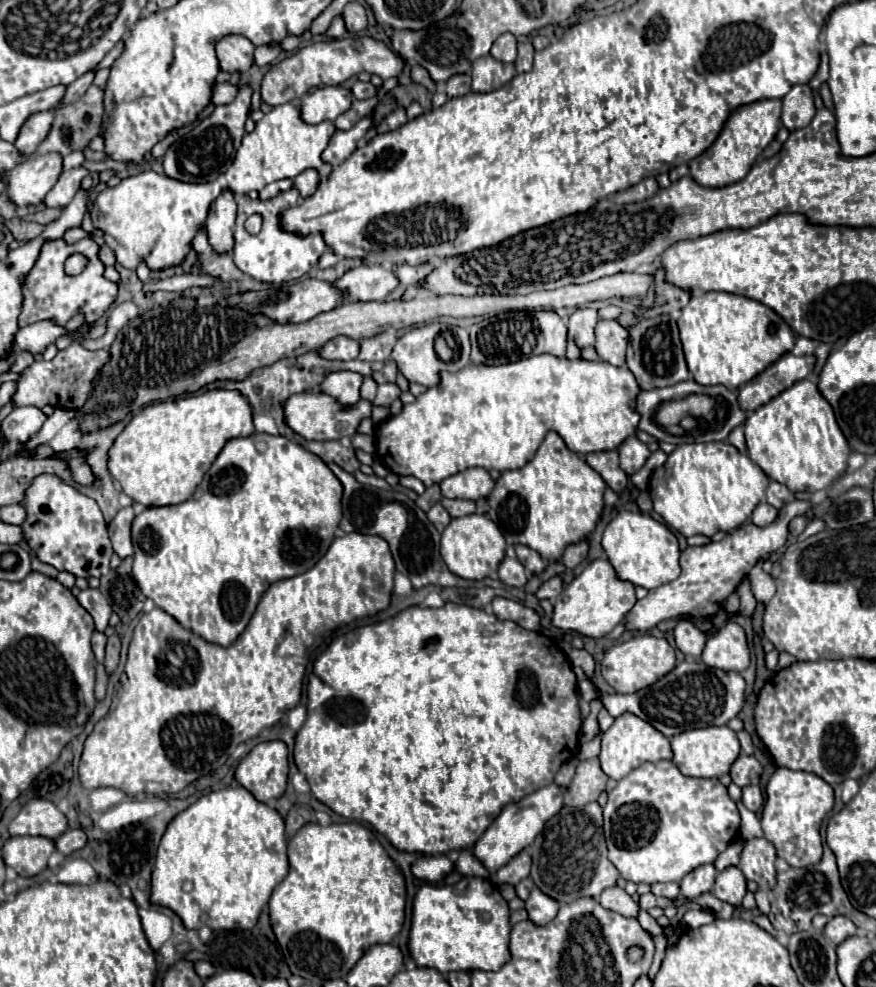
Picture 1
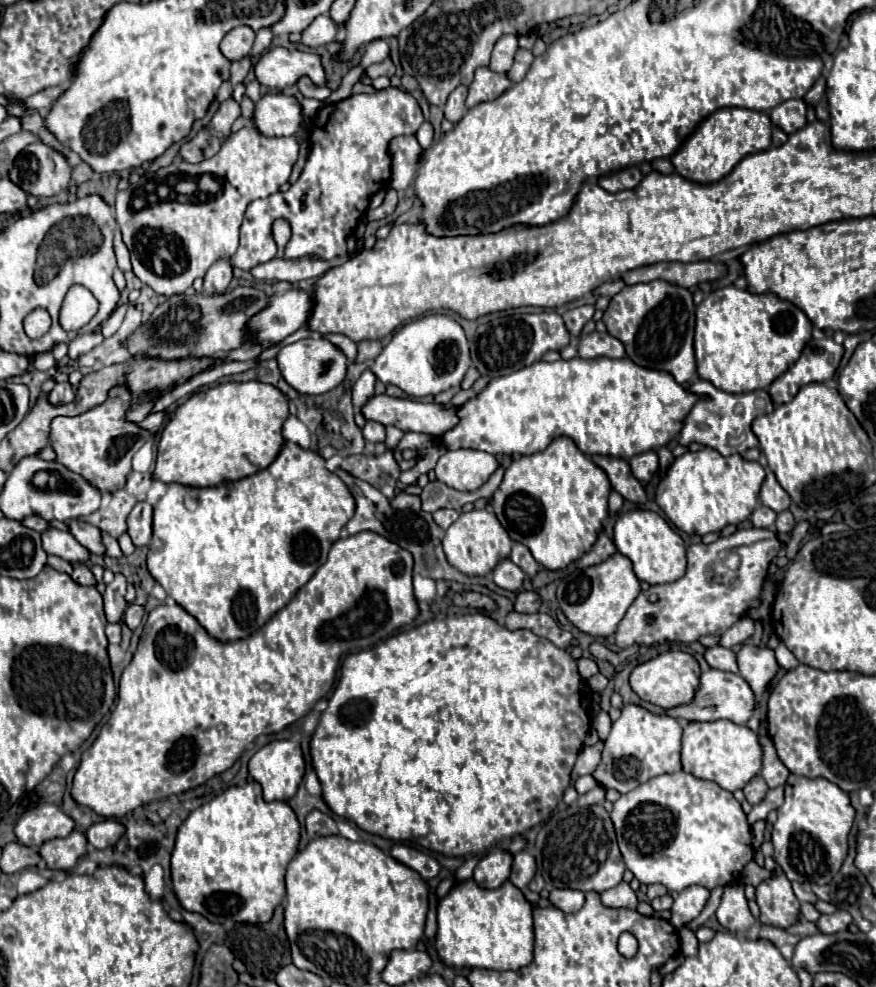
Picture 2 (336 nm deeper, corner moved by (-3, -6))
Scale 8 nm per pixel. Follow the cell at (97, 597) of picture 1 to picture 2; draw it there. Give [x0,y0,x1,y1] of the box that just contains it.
[104,574,126,622]

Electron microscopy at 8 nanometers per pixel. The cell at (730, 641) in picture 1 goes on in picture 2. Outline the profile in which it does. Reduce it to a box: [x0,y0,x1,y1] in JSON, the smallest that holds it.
[738,644,778,696]

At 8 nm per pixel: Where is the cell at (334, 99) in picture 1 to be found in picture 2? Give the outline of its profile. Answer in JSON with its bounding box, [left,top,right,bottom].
[252,94,300,136]

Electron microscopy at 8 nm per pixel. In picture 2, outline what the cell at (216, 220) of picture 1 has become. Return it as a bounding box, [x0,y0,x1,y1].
[204,260,232,294]

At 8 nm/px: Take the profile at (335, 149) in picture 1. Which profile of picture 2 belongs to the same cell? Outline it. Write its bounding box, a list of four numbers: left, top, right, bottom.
[232,86,424,272]

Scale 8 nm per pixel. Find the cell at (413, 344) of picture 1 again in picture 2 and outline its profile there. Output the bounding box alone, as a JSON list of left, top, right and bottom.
[370,314,470,396]

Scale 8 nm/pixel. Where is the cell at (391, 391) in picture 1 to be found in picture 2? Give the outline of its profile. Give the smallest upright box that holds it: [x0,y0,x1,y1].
[364,422,386,442]

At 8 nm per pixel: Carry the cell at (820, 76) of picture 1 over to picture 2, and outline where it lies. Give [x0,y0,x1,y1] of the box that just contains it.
[804,76,826,104]

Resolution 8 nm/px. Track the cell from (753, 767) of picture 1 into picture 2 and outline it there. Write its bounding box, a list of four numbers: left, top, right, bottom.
[744,776,768,806]

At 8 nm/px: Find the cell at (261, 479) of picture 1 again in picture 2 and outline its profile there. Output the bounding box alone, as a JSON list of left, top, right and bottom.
[148,442,354,640]

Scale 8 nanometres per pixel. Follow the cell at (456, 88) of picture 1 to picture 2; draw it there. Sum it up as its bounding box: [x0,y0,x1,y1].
[444,86,468,122]

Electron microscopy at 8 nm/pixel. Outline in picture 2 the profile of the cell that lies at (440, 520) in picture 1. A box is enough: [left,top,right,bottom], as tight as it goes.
[434,510,458,530]

